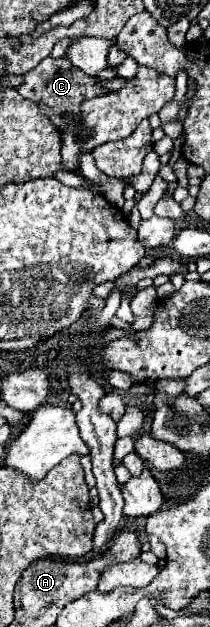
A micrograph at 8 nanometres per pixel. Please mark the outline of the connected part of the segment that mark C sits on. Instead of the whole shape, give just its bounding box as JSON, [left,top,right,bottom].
[18,58,108,114]

